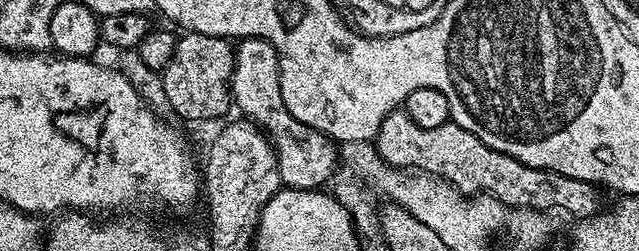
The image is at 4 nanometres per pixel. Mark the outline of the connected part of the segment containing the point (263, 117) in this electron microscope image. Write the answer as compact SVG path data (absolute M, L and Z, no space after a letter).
M249 38L237 41L230 94L233 107L239 108L245 119L264 130L278 156L278 179L285 187L318 190L331 179L339 163L339 149L329 136L320 130L312 130L312 126L304 126L304 122L294 120L292 114L288 114L288 106L284 106L280 94L278 55L268 41Z

